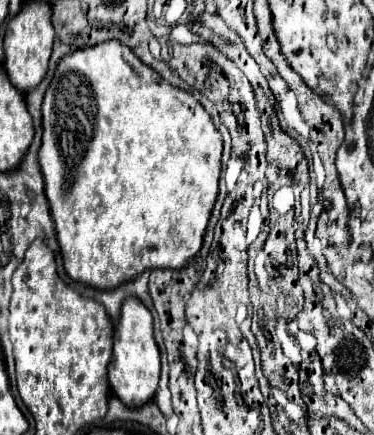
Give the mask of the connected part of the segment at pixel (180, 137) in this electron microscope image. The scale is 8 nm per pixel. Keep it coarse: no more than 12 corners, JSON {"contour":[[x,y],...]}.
{"contour":[[120,40],[66,54],[44,190],[72,280],[186,268],[204,106]]}

